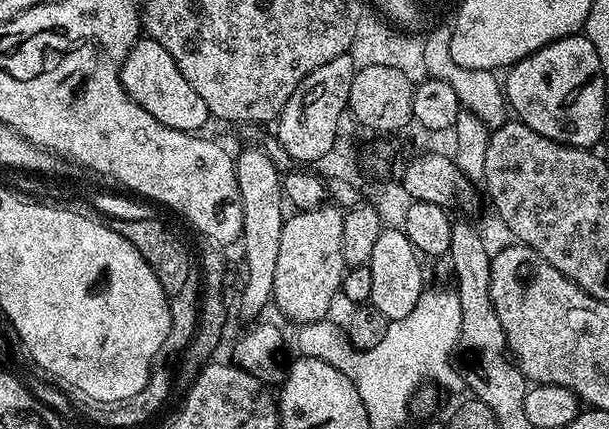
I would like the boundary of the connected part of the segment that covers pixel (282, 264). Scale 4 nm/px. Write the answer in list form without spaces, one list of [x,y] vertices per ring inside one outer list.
[[[324,205],[317,209],[309,209],[308,211],[295,211],[288,214],[283,221],[283,228],[281,229],[281,246],[277,252],[277,270],[273,277],[273,293],[271,294],[274,306],[279,306],[279,311],[287,319],[292,319],[295,325],[302,325],[305,323],[320,323],[322,319],[328,318],[332,313],[331,302],[334,301],[335,295],[340,294],[343,286],[343,272],[347,270],[347,262],[345,257],[341,257],[341,225],[343,224],[343,211],[335,205]]]

